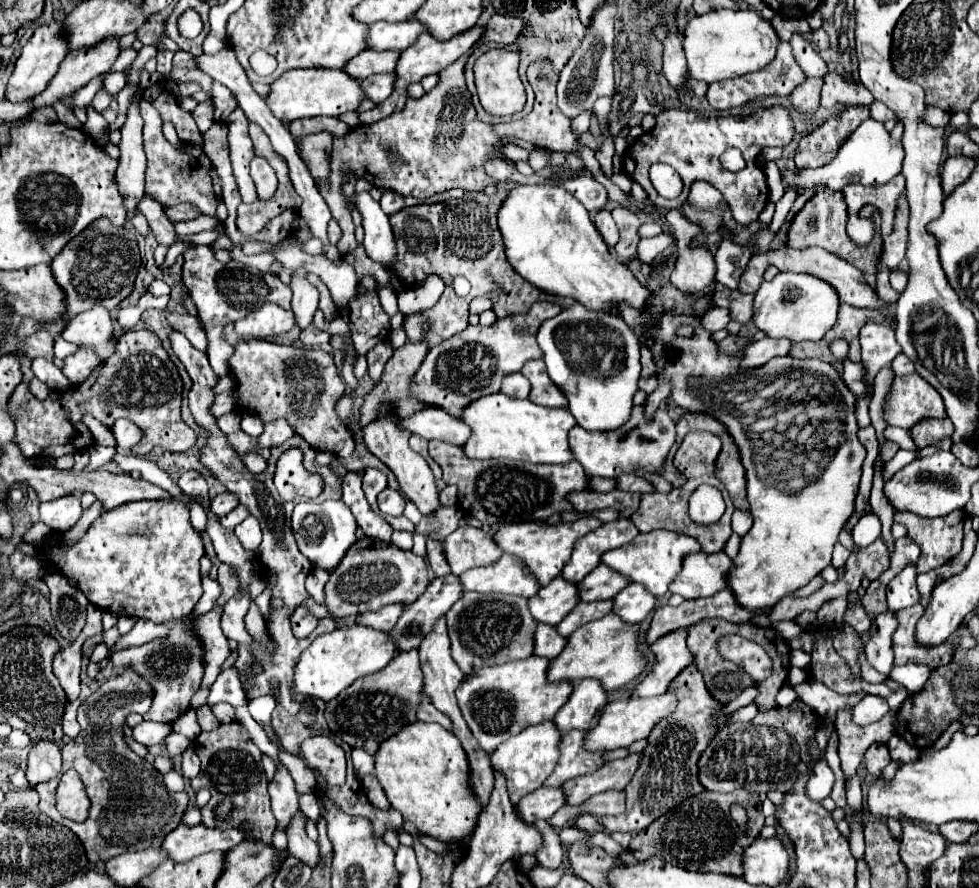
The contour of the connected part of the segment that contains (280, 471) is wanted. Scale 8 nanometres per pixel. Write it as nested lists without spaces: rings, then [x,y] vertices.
[[[291,447],[279,455],[273,481],[285,501],[301,497],[315,499],[323,491],[323,477],[303,467],[303,453],[299,447]]]

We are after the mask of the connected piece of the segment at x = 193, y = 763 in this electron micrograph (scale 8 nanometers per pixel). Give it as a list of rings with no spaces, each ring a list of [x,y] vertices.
[[[185,751],[181,759],[181,773],[185,779],[193,779],[201,772],[201,762],[197,759],[195,751]]]

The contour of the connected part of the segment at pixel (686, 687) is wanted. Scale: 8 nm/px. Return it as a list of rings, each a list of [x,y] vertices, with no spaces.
[[[695,665],[677,675],[677,679],[673,679],[673,683],[669,685],[669,691],[673,691],[679,699],[677,711],[669,715],[669,719],[657,723],[657,727],[651,731],[649,745],[643,751],[641,767],[627,789],[627,811],[617,817],[601,817],[601,825],[607,835],[615,831],[641,831],[649,827],[649,823],[653,823],[657,817],[661,817],[667,809],[681,803],[681,799],[703,791],[703,787],[697,783],[697,759],[705,749],[705,743],[709,743],[709,739],[713,737],[715,725],[725,723],[725,717],[713,717],[713,713],[719,711],[717,701],[705,691],[703,677]]]

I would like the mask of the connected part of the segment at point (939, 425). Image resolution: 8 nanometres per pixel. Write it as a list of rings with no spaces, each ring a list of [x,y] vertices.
[[[925,419],[925,423],[917,423],[917,427],[911,429],[911,437],[919,449],[927,445],[937,445],[945,437],[953,435],[953,423],[949,419]]]

